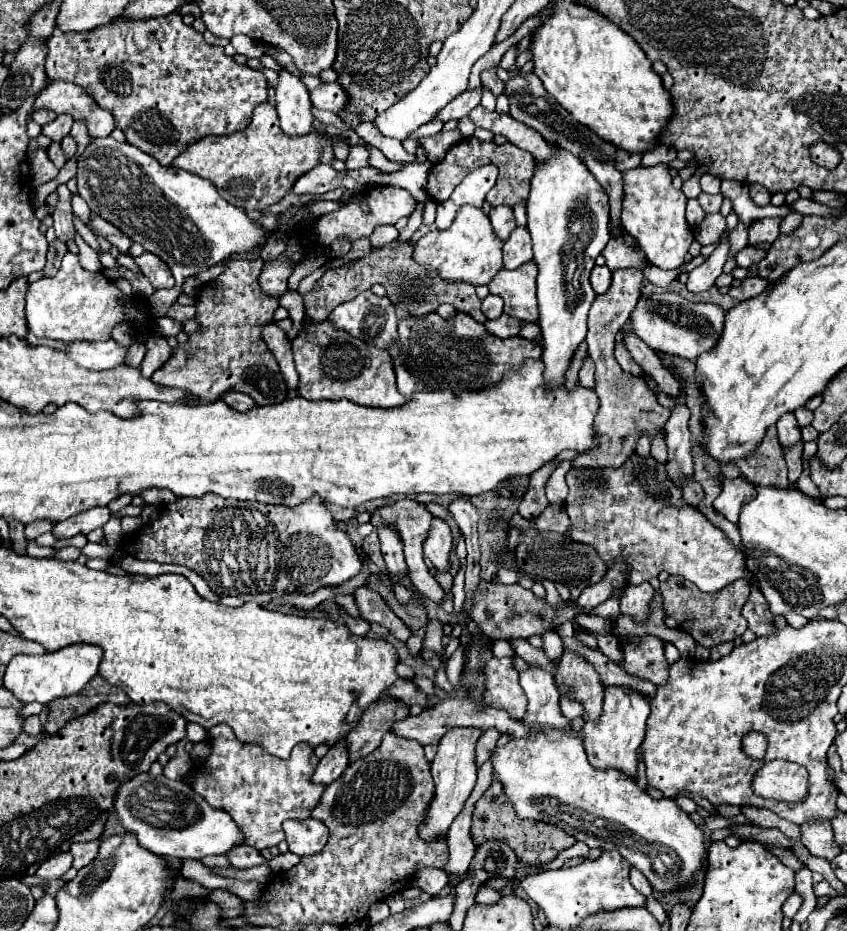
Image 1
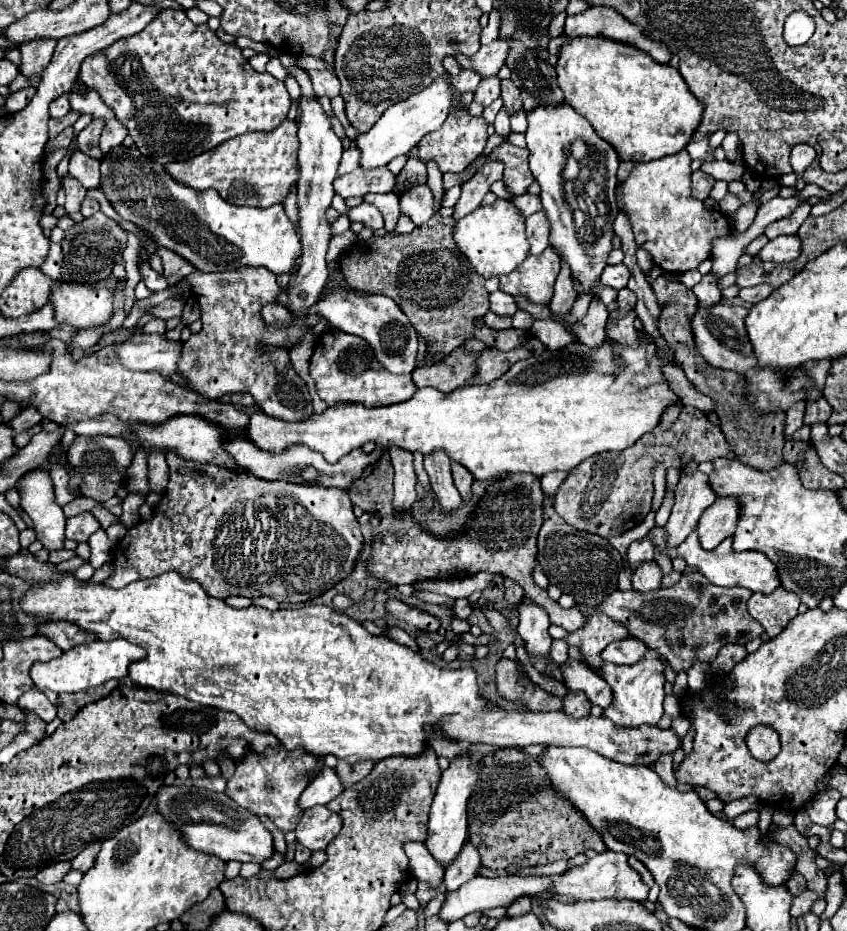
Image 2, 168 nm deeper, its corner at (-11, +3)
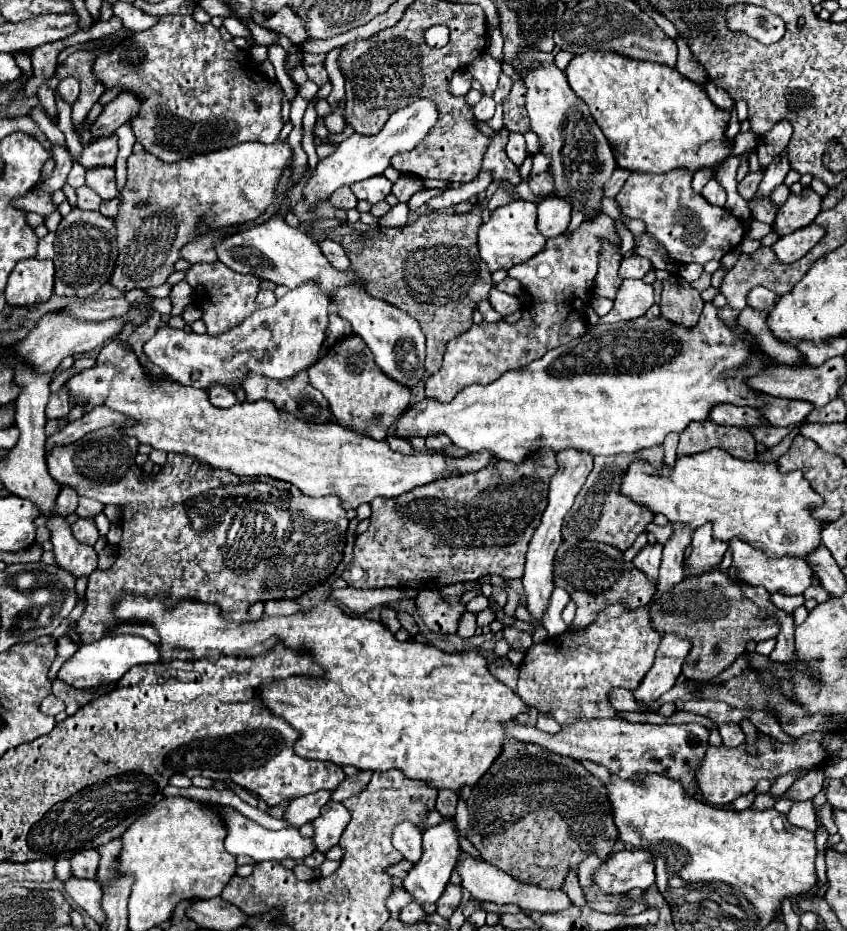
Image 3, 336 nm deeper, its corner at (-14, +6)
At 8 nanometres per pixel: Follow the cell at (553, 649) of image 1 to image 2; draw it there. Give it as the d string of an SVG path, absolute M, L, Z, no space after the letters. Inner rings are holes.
M572 657L560 665L560 671L562 671L562 683L568 689L584 693L592 705L608 707L612 693L600 675L596 675L594 671L590 671L586 665L582 665Z

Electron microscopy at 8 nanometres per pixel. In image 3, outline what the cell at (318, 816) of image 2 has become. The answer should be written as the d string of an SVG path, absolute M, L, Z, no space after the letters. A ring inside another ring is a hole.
M329 800L323 806L321 816L313 822L313 826L315 826L313 840L319 848L319 852L325 854L327 850L331 850L333 846L339 844L341 834L345 832L349 820L351 820L351 812L343 804Z

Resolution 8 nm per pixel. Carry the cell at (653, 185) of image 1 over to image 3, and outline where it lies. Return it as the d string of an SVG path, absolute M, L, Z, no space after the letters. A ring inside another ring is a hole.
M673 170L667 174L633 172L615 200L625 216L645 222L647 232L667 248L669 256L677 264L705 264L709 260L721 260L741 244L745 228L729 210L713 206L701 194L695 194L691 180L693 174L687 170Z

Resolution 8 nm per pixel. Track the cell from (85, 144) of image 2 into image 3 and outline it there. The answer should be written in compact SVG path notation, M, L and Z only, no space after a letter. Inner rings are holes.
M121 92L113 102L109 102L103 108L101 116L93 122L95 126L91 126L91 132L95 132L97 136L111 136L121 124L137 116L139 110L141 110L139 98L133 92Z

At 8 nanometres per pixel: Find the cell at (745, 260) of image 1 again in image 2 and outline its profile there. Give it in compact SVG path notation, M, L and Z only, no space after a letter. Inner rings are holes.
M782 235L772 241L768 241L766 247L758 253L762 261L794 261L800 255L800 239L796 235Z

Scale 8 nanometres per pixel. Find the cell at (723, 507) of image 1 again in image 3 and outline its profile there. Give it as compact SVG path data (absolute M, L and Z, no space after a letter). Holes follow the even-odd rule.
M711 524L697 528L691 538L691 554L683 560L683 568L687 568L685 578L697 578L705 572L715 572L723 560L725 550L725 542L713 540Z

